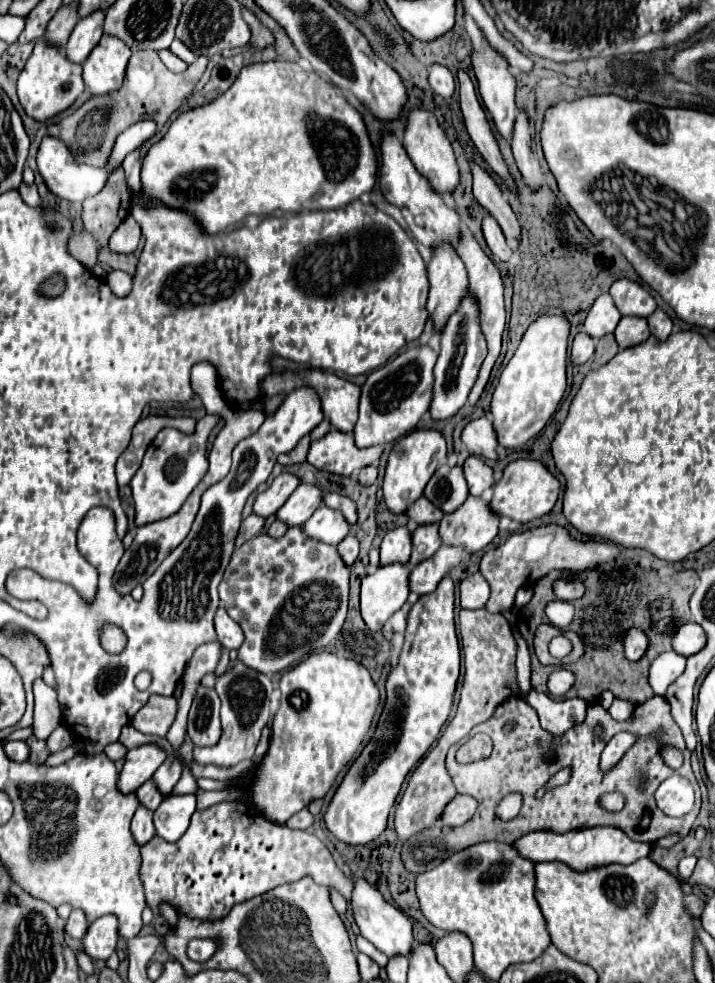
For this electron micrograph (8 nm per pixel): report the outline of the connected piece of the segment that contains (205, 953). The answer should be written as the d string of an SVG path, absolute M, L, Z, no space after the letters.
M202 939L202 941L190 941L188 945L188 955L190 959L198 962L204 962L210 959L216 951L216 941L212 939Z

